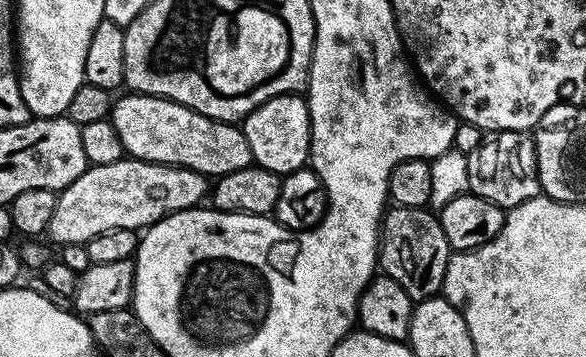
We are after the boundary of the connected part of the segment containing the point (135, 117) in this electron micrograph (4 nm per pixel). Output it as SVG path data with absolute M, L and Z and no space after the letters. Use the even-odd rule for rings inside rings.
M128 92L111 106L112 127L121 135L124 150L134 160L151 161L155 165L180 165L211 179L223 177L229 171L241 171L253 162L249 139L245 139L238 124L212 121L189 107L165 97L150 97L144 93Z

